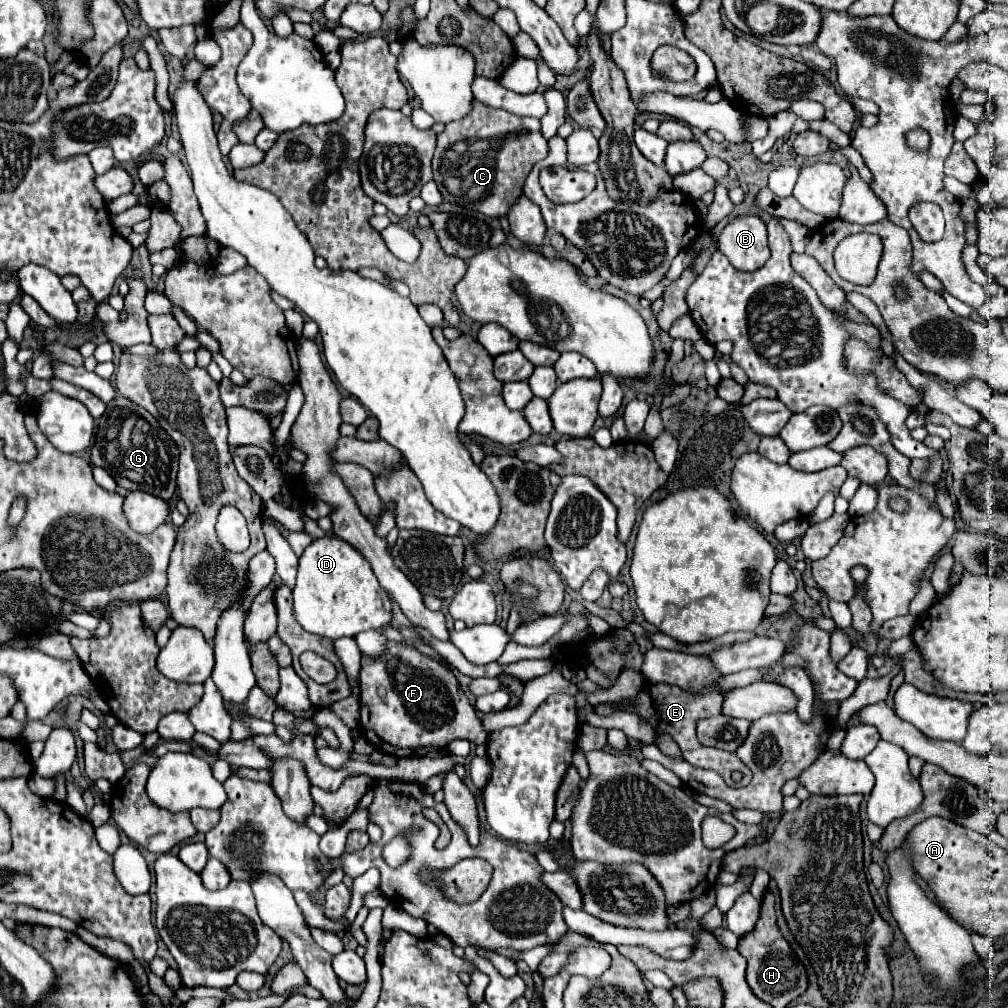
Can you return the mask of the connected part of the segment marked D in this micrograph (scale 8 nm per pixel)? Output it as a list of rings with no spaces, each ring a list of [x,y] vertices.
[[[337,537],[313,541],[299,557],[297,583],[293,587],[295,619],[313,635],[327,639],[355,637],[361,631],[391,623],[391,603],[369,563],[349,543]]]

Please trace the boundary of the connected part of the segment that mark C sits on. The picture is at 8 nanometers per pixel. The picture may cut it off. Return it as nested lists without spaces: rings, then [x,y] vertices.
[[[473,101],[473,111],[465,119],[447,123],[445,131],[437,135],[433,175],[445,201],[499,217],[507,215],[511,203],[519,199],[529,171],[547,153],[549,147],[541,135],[539,119],[519,117]]]

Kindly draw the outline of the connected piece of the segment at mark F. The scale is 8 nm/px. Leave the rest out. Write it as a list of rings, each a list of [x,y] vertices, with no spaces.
[[[391,641],[379,659],[363,659],[359,687],[361,713],[367,713],[361,721],[363,737],[385,753],[397,757],[421,757],[429,751],[445,749],[455,739],[467,739],[477,745],[487,739],[481,719],[475,709],[471,709],[457,677],[413,647]]]

